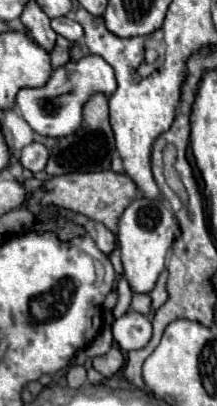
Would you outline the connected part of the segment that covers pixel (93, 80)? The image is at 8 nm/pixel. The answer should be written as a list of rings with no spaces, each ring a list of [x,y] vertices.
[[[87,55],[87,57],[79,59],[77,63],[69,63],[69,69],[59,67],[57,71],[53,71],[53,75],[45,87],[19,91],[17,109],[23,113],[25,121],[31,125],[31,129],[37,131],[39,135],[65,137],[65,135],[71,135],[73,131],[77,131],[77,127],[81,125],[81,109],[83,109],[85,99],[89,99],[89,95],[103,91],[109,97],[109,95],[113,95],[115,89],[117,89],[117,83],[115,83],[114,70],[101,57]]]

